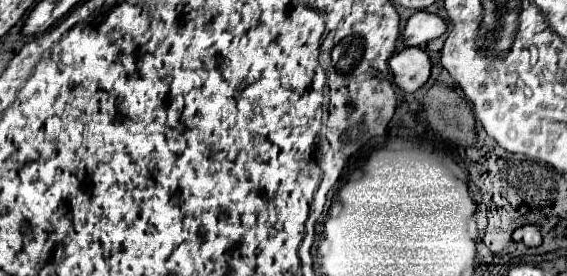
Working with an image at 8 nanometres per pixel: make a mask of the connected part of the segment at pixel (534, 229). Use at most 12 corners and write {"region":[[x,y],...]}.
{"region":[[524,223],[512,235],[514,241],[540,245],[542,231],[538,223]]}

